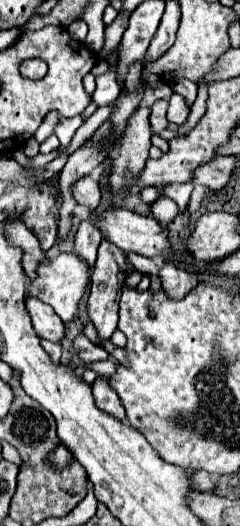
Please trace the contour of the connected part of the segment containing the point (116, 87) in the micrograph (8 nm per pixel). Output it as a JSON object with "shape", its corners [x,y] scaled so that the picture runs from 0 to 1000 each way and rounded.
{"shape":[[[504,84],[479,91],[479,114],[454,122],[454,133],[421,144],[404,144],[404,167],[388,175],[388,198],[404,205],[421,202],[454,202],[496,179],[504,179],[504,156],[488,144],[488,125],[496,125],[496,91]]]}

